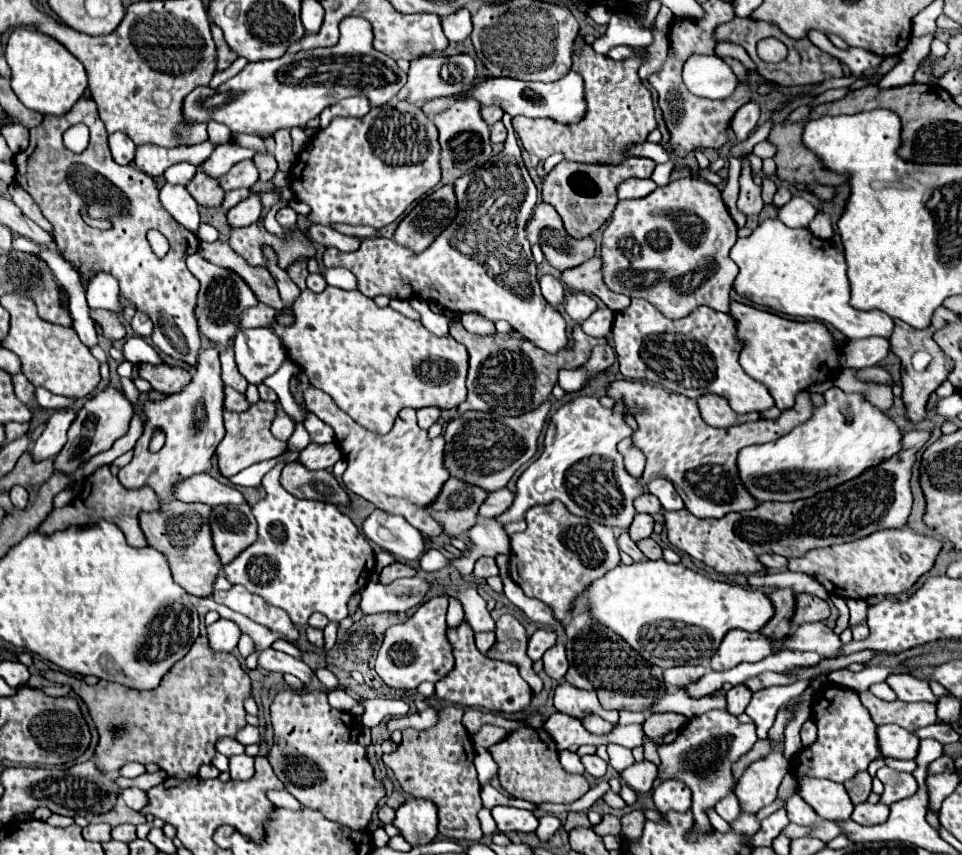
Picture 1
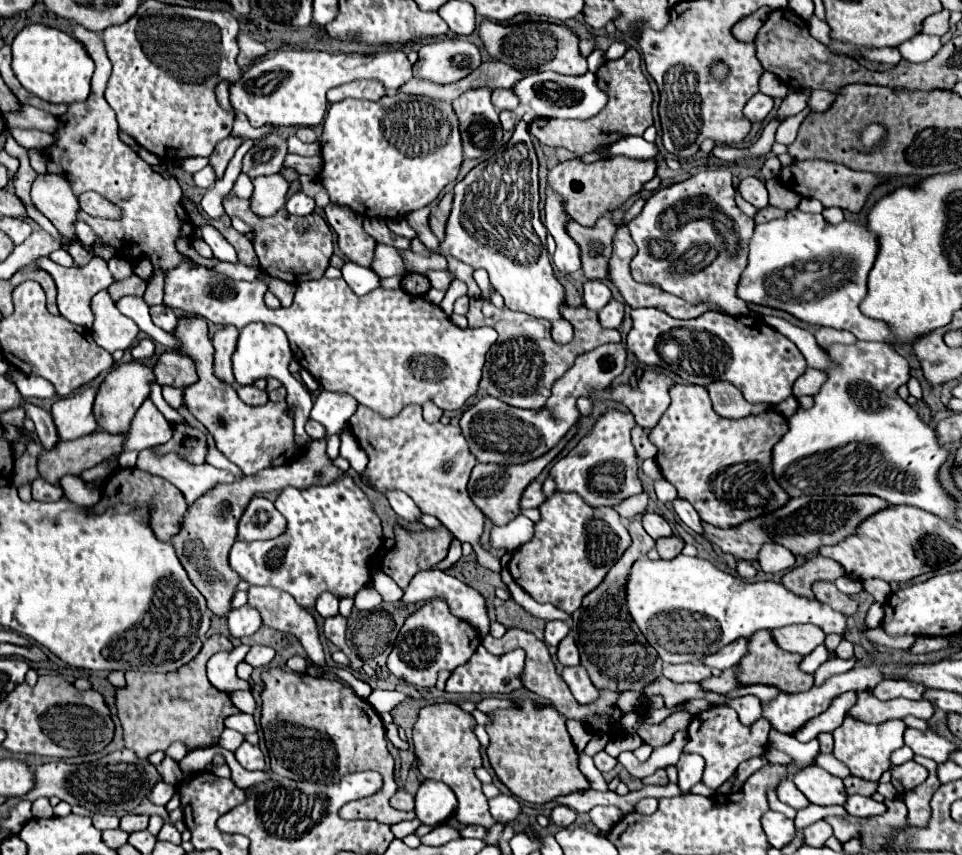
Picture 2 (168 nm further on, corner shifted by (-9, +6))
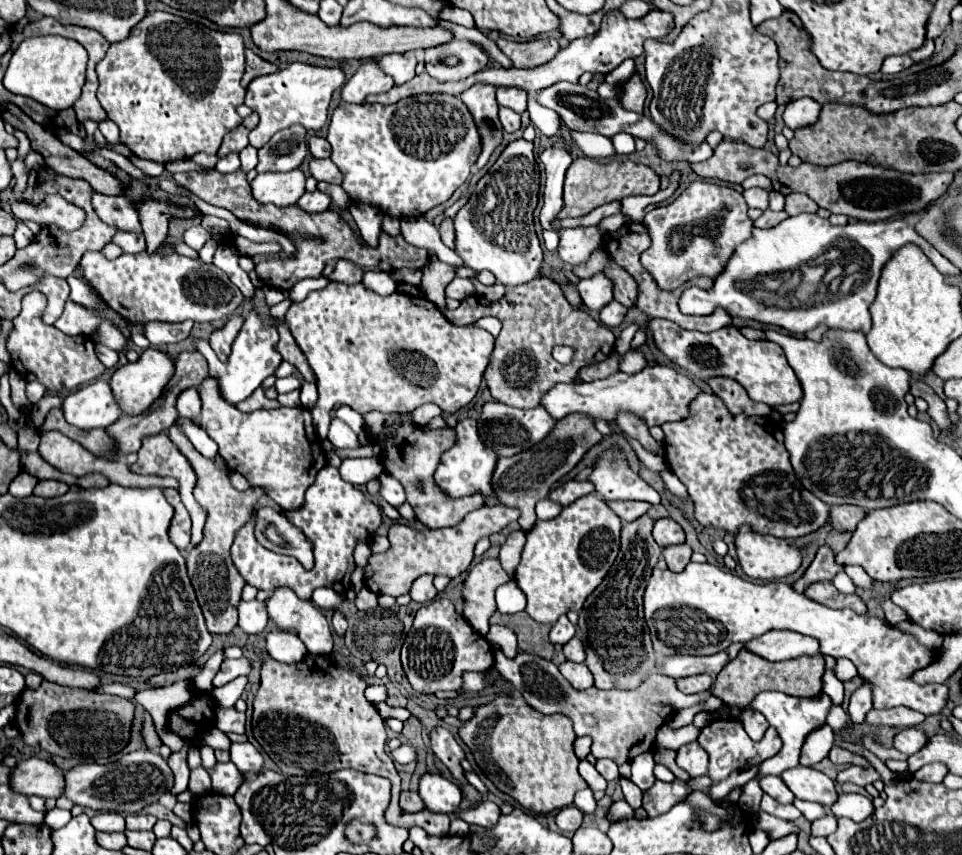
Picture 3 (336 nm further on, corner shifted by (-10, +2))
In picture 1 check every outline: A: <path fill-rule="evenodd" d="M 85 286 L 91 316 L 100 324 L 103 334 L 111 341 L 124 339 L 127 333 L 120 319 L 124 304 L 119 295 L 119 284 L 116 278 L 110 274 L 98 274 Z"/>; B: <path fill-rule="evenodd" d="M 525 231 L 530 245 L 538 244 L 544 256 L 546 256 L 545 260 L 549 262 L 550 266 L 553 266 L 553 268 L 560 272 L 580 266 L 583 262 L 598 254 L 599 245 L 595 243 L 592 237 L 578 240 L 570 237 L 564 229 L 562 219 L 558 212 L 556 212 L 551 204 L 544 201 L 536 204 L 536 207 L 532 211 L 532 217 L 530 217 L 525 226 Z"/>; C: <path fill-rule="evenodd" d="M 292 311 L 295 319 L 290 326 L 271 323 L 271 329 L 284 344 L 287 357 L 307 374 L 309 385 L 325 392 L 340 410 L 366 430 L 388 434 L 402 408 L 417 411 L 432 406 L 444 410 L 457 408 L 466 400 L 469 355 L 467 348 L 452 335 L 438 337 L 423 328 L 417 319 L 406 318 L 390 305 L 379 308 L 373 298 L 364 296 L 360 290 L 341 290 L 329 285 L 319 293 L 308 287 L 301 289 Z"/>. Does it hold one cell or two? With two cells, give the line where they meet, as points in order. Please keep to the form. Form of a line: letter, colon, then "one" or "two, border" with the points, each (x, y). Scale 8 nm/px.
A: two, border (91, 309), (112, 310), (119, 314)
B: one
C: one

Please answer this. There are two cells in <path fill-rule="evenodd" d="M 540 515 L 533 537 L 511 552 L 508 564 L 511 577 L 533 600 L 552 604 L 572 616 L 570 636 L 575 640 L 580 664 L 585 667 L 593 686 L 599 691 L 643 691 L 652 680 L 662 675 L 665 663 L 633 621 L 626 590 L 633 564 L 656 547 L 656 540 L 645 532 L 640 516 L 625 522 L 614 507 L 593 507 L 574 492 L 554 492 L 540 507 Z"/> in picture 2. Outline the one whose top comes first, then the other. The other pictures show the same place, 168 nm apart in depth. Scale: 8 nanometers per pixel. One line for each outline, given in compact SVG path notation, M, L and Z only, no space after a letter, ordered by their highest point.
M554 492L540 507L541 520L535 523L534 535L525 544L511 552L508 569L513 580L533 600L549 603L570 615L581 606L586 594L603 582L607 572L629 548L631 537L625 520L612 506L593 507L574 492Z
M640 516L627 520L626 527L631 537L629 548L613 564L603 582L584 596L581 606L571 615L573 624L570 636L577 645L580 664L585 667L593 686L599 691L641 692L652 680L662 675L662 667L665 665L633 621L626 600L627 581L633 564L656 547L656 540L643 529Z

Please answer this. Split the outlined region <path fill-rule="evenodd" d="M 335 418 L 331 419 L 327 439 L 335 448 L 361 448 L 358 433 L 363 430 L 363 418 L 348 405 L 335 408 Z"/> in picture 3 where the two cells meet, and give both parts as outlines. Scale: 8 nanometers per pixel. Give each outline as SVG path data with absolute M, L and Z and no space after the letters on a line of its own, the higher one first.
M348 405L338 406L335 408L335 417L342 420L348 427L351 427L354 432L360 433L363 430L363 418L362 415L358 414L353 408L349 408Z
M336 417L331 419L327 439L335 448L361 448L358 433Z

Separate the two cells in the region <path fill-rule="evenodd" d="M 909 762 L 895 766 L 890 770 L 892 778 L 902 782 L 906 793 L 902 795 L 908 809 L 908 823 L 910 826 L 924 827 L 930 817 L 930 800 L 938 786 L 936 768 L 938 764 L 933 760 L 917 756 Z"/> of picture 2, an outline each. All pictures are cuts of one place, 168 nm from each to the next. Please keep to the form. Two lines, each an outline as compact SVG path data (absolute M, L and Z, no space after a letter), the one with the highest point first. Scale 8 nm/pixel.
M917 756L915 758L917 764L929 770L929 776L923 784L919 785L910 792L902 795L908 809L908 823L910 826L924 827L930 817L930 800L935 794L938 786L941 786L939 779L937 779L936 768L938 764L933 760L924 758L924 756Z
M913 759L893 767L890 773L892 774L892 778L897 778L902 782L906 792L910 792L913 788L923 784L929 776L929 770L915 763Z

